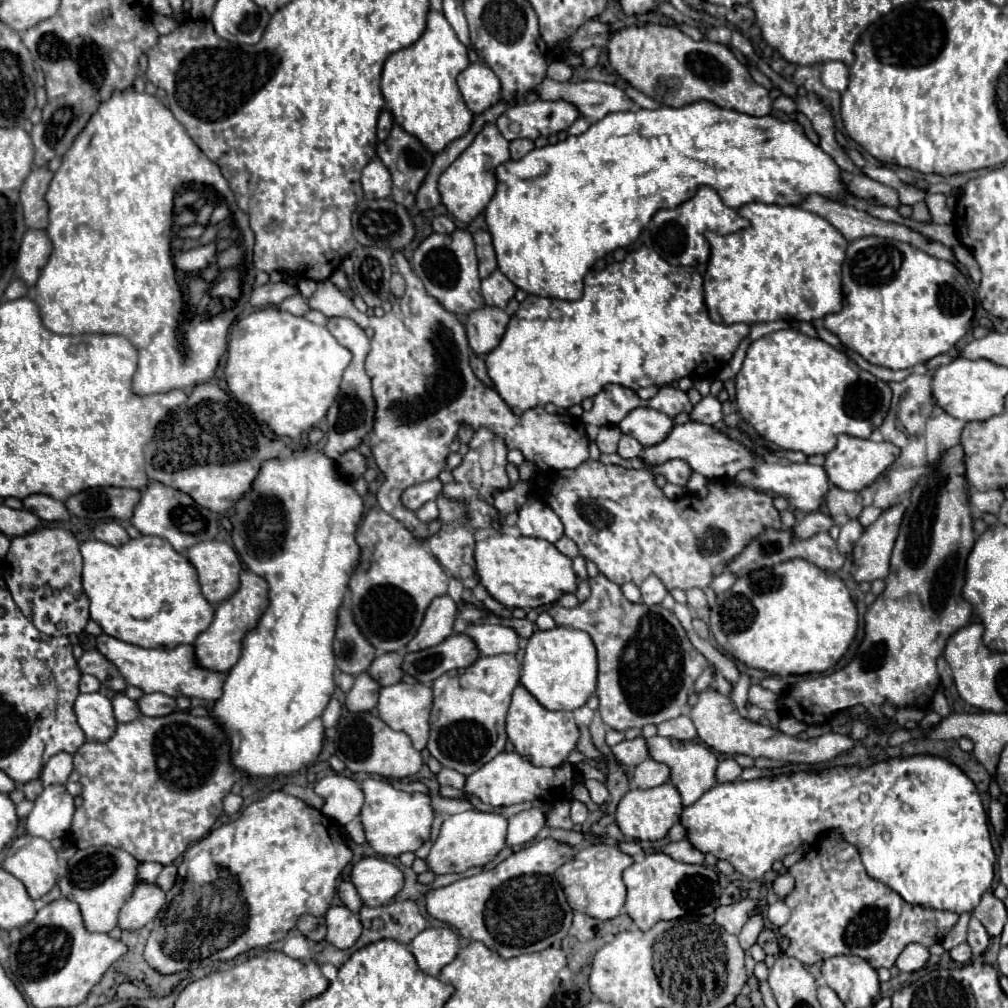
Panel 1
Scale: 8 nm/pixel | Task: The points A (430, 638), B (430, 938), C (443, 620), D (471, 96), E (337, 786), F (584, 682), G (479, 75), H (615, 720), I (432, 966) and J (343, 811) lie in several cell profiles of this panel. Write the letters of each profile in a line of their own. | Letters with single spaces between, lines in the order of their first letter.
A C
B I
D G
E J
F
H

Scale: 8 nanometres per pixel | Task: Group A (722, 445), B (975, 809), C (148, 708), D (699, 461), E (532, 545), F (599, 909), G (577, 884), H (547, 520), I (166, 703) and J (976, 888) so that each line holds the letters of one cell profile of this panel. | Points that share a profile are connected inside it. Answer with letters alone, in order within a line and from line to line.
A D
B J
C I
E
F G
H

